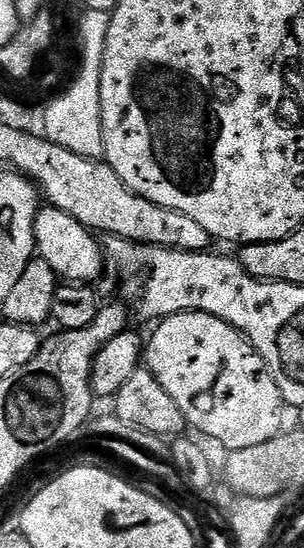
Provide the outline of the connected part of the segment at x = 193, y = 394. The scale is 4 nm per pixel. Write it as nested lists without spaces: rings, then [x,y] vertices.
[[[198,310],[172,314],[169,318],[160,319],[154,326],[157,327],[154,328],[153,335],[147,338],[143,346],[144,365],[155,376],[155,380],[163,384],[163,392],[167,392],[167,396],[179,404],[179,412],[183,412],[186,423],[192,429],[194,426],[199,433],[222,442],[226,451],[255,448],[255,444],[263,444],[277,437],[282,429],[281,410],[283,411],[279,384],[275,384],[259,352],[240,330],[221,318]]]

